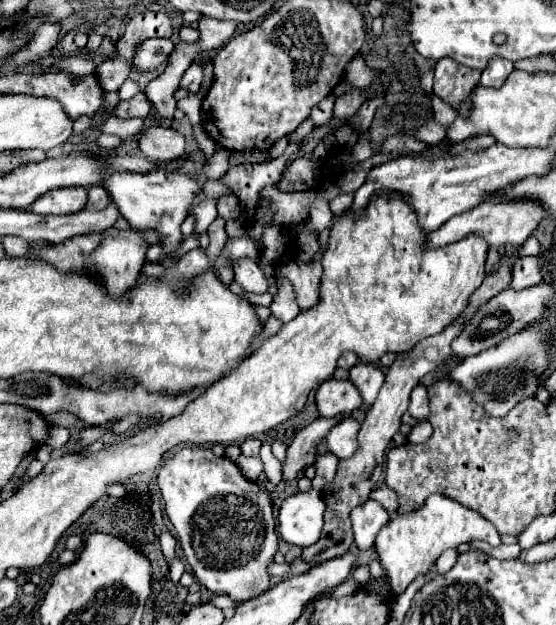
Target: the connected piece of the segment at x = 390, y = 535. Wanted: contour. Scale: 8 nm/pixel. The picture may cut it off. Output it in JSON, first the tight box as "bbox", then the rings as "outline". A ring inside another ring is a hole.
{"bbox":[375,494,501,594],"outline":[[[431,494],[419,510],[395,514],[377,534],[375,548],[387,572],[387,580],[393,594],[401,594],[419,574],[425,574],[435,568],[435,560],[441,556],[443,550],[473,540],[485,540],[491,546],[501,544],[497,528],[489,524],[489,520],[485,520],[481,514],[473,512],[471,508],[465,508],[449,496]]]}

